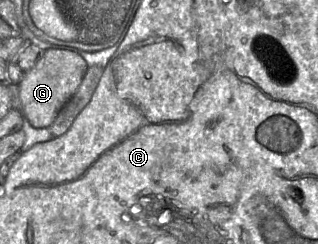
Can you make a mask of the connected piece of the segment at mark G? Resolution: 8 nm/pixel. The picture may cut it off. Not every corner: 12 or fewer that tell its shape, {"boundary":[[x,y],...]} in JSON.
{"boundary":[[48,49],[19,83],[21,112],[48,128],[87,71]]}

